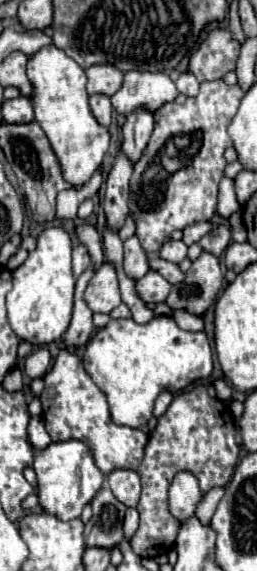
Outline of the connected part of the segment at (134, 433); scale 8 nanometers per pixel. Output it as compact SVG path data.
M73 348L59 350L53 368L45 374L45 388L39 398L43 404L43 420L53 442L71 438L85 440L85 444L93 448L97 466L105 474L109 474L115 468L137 470L137 466L143 460L147 434L143 434L143 430L137 428L119 426L111 420L105 394L85 372L83 362Z

